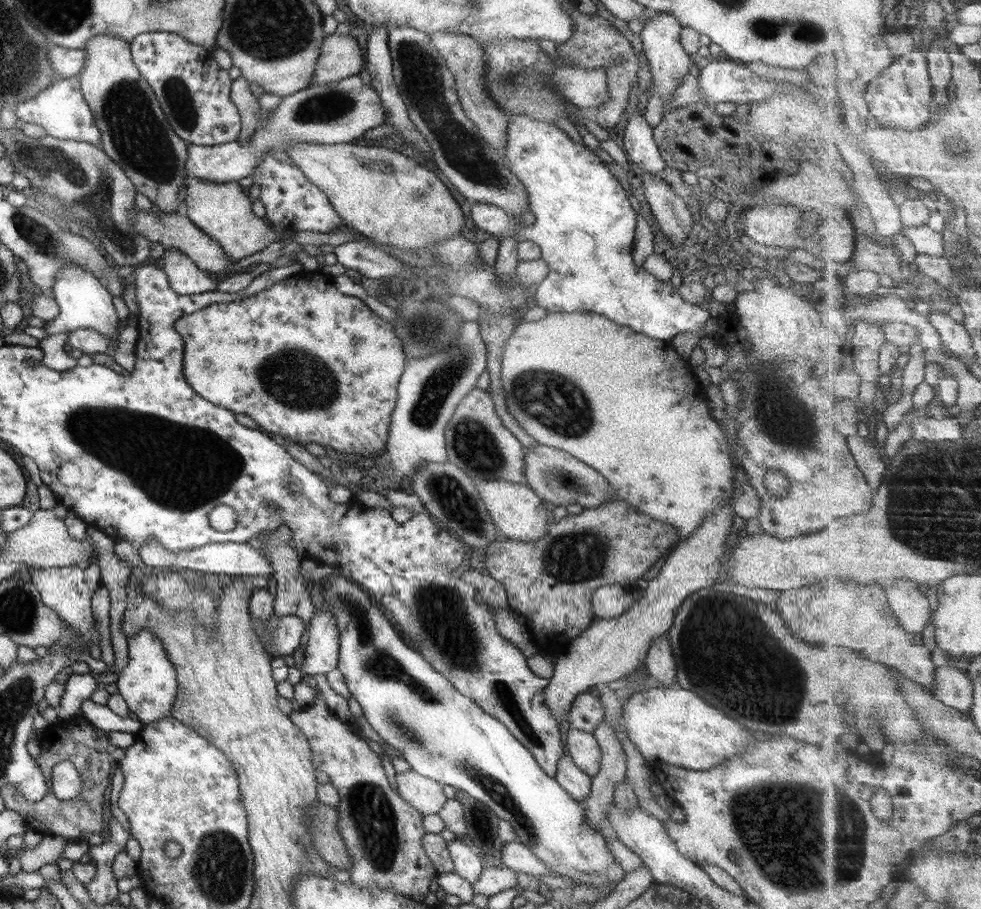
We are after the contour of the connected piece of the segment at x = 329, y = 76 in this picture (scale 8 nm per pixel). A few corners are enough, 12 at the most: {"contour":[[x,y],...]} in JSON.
{"contour":[[325,35],[309,88],[358,74],[351,35]]}

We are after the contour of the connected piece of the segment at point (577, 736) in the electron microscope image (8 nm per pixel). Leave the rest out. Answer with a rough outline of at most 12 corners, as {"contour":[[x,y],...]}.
{"contour":[[569,728],[565,744],[575,766],[587,777],[600,767],[592,733]]}

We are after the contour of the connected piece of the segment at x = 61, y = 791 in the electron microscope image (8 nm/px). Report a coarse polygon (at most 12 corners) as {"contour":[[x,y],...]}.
{"contour":[[69,760],[51,768],[57,802],[78,796],[83,784]]}

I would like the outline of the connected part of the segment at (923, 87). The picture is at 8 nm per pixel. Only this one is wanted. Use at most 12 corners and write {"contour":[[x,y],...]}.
{"contour":[[925,54],[882,70],[865,98],[879,126],[925,128],[933,86]]}

